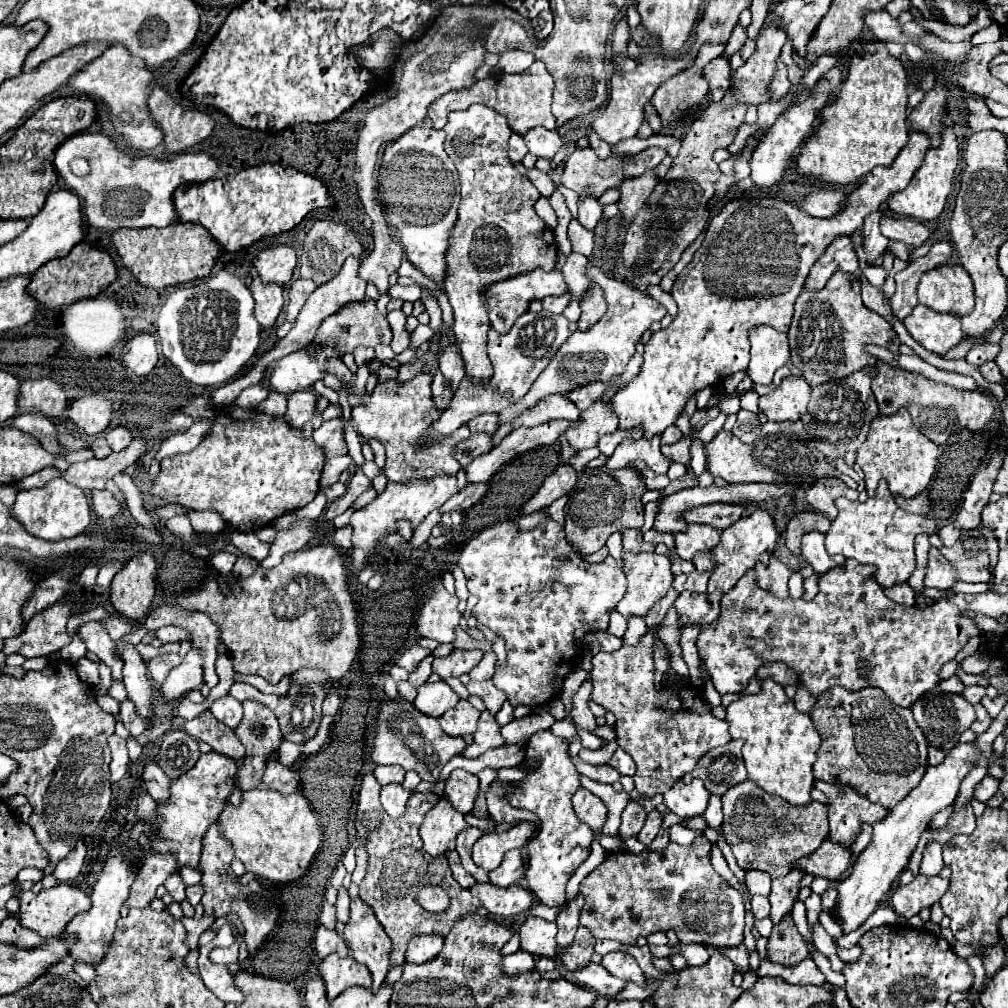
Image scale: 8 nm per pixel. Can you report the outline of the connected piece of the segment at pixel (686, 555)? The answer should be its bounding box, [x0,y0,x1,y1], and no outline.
[675,525,719,561]

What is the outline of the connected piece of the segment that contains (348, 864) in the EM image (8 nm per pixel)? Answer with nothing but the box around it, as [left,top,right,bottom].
[342,838,365,873]

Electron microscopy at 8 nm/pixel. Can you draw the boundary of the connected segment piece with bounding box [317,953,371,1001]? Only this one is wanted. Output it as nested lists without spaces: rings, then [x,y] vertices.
[[[337,953],[329,955],[319,963],[317,971],[319,971],[319,977],[325,981],[329,1001],[333,1001],[341,991],[345,991],[345,987],[351,987],[351,985],[371,987],[369,969],[365,969],[365,965],[357,963],[353,957],[343,959]]]

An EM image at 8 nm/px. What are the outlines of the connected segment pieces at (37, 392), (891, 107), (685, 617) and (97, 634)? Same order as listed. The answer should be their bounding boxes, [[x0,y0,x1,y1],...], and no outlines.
[[17,379,67,417],[797,41,909,185],[675,593,723,625],[77,621,123,679]]

